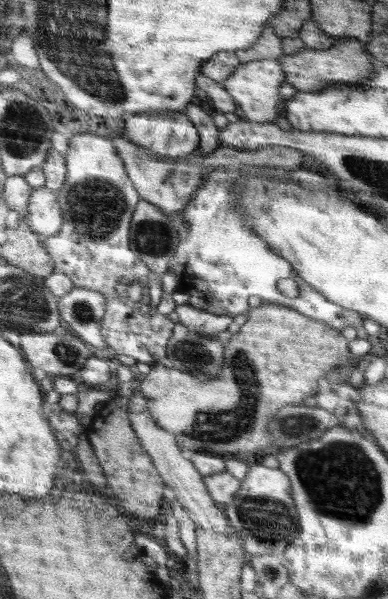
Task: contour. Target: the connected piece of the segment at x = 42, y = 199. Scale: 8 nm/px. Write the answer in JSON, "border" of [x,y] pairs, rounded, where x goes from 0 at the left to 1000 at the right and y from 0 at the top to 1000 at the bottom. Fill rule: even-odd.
{"border":[[[116,312],[90,316],[80,322],[70,351],[67,371],[111,399],[152,389],[152,382],[165,372],[165,362],[160,362],[157,342],[137,319],[126,319]]]}

